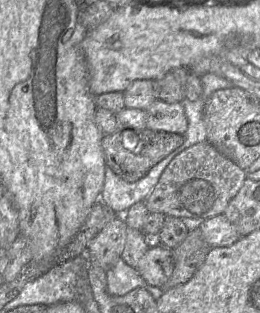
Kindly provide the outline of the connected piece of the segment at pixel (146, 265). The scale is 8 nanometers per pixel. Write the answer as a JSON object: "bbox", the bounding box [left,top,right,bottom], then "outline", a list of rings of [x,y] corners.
{"bbox":[136,246,174,288],"outline":[[[162,246],[149,247],[140,259],[136,270],[151,286],[162,288],[174,269],[172,250]]]}

